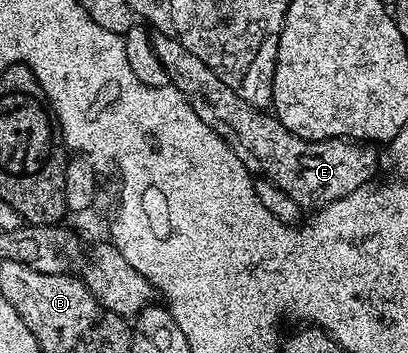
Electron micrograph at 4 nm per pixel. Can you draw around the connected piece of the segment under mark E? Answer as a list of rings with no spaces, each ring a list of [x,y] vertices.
[[[155,33],[152,37],[152,48],[160,64],[164,64],[169,85],[175,86],[184,95],[188,100],[189,109],[194,115],[200,116],[204,124],[208,124],[210,133],[220,136],[221,142],[232,148],[234,155],[242,161],[243,167],[251,175],[261,176],[276,188],[282,189],[298,208],[327,206],[332,200],[340,200],[367,185],[371,181],[370,177],[377,172],[377,145],[355,142],[348,138],[329,138],[319,142],[304,140],[288,132],[288,128],[284,128],[284,124],[280,124],[280,120],[275,118],[273,113],[263,112],[259,107],[250,106],[240,100],[240,96],[236,96],[236,92],[232,92],[232,88],[228,88],[228,84],[224,84],[224,80],[220,80],[220,76],[216,76],[216,72],[212,72],[212,68],[208,68],[204,60],[200,60],[200,56],[192,56],[192,52],[188,52],[188,48],[184,48],[184,44],[178,41],[177,37]]]

